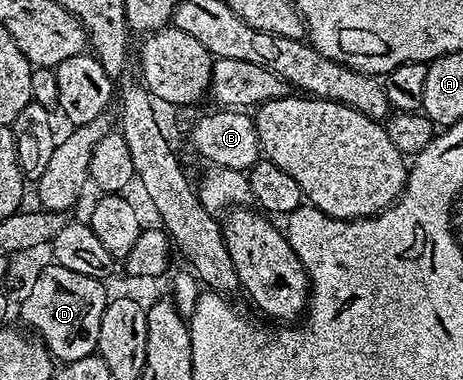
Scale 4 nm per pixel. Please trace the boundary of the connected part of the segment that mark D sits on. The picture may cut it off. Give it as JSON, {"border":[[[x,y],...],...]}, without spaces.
{"border":[[[49,263],[32,283],[21,305],[21,317],[56,360],[64,363],[96,352],[99,326],[109,302],[104,285],[100,278],[80,275],[56,263]]]}

